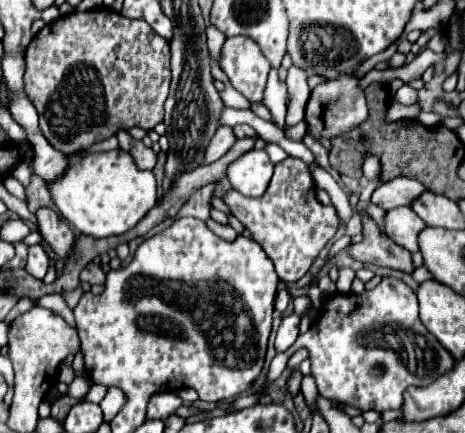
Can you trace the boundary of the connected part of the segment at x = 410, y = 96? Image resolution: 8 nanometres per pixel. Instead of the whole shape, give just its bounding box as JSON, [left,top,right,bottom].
[394,84,416,106]

